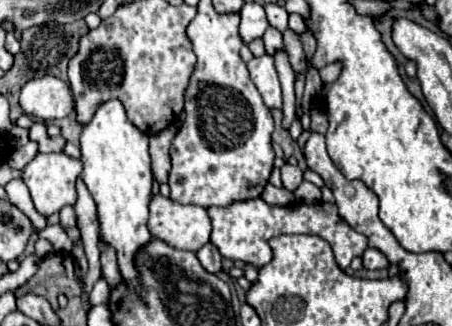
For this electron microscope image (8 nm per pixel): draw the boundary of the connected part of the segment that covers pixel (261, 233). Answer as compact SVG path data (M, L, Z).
M247 199L241 203L233 203L233 207L209 207L209 217L213 223L211 243L219 249L221 257L231 261L243 261L253 267L263 267L273 259L273 251L269 247L269 239L287 235L287 233L303 233L303 235L317 235L329 241L335 261L341 269L347 269L353 257L361 257L367 249L365 235L351 229L347 223L339 219L337 207L331 203L291 203L285 207L267 205L263 199Z

